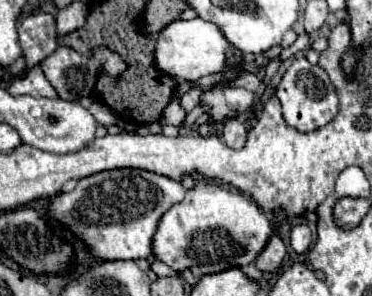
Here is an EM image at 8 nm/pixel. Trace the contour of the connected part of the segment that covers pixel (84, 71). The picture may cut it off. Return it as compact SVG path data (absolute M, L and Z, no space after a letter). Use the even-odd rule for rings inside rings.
M57 47L49 57L45 57L39 67L43 69L47 81L57 89L59 97L65 99L65 101L73 101L81 95L91 95L93 93L93 87L95 87L95 81L101 73L101 67L103 67L103 61L109 61L109 75L111 77L119 77L125 69L127 69L127 63L123 59L123 55L111 51L109 47L95 47L91 49L89 55L83 55L83 53L77 53L75 49L71 47Z

